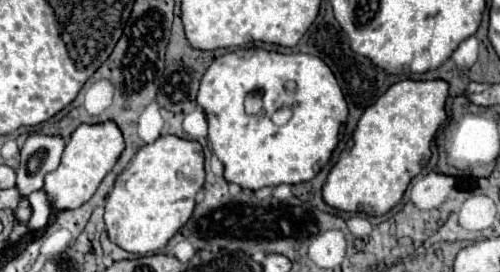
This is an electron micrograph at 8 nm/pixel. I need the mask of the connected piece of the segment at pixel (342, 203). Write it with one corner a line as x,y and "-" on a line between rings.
402,80
390,86
358,120
350,148
342,150
322,186
322,200
336,210
364,212
368,216
382,216
396,206
408,182
432,154
430,142
446,120
446,96
448,84
442,80

